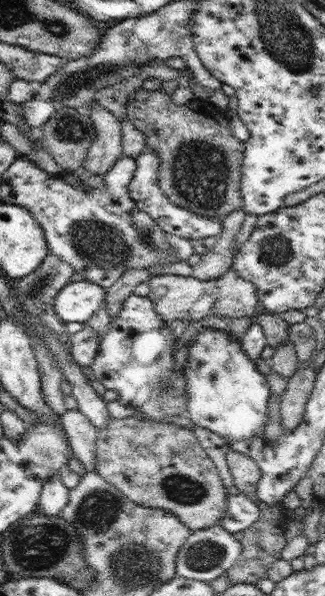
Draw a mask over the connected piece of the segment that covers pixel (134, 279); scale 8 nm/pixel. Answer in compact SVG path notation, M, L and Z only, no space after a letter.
M131 268L123 272L109 289L106 290L107 310L113 319L120 312L125 299L134 294L135 288L143 282L148 282L153 276L147 269Z

